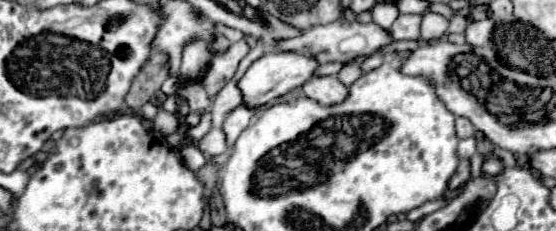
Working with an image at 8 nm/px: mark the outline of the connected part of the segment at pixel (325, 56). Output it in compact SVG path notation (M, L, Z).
M336 20L332 24L314 26L314 28L306 30L298 38L282 40L278 44L278 50L292 50L292 52L300 52L300 54L310 54L320 64L326 64L326 62L352 62L358 56L370 56L380 46L390 44L390 42L392 42L392 36L384 28L376 26L374 22L360 24L358 20L354 20L354 22L340 22L340 20Z

